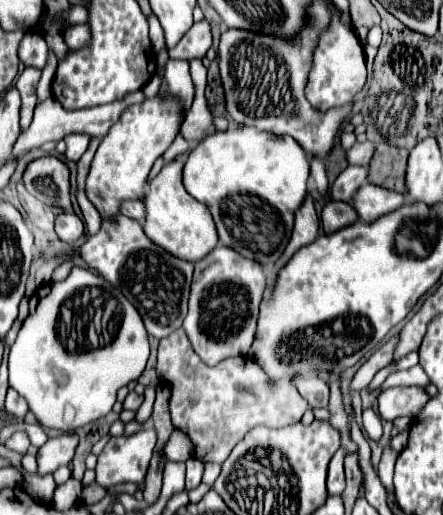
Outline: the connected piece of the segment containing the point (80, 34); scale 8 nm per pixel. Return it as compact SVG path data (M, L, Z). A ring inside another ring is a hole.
M77 24L67 28L64 40L72 51L82 48L91 40L91 30L88 24Z

